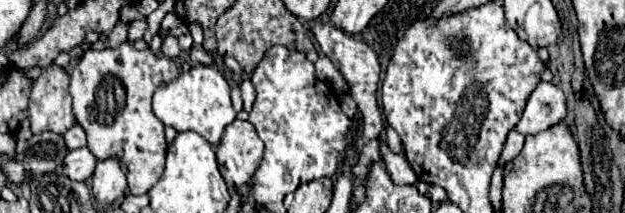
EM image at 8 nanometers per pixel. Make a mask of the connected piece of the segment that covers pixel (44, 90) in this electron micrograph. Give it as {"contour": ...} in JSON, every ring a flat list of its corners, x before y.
{"contour":[[52,63,50,67,42,69,40,77,32,83,28,105,32,133,52,131,62,135,76,123,76,117,72,113,72,99,68,93,68,81,68,73]]}

